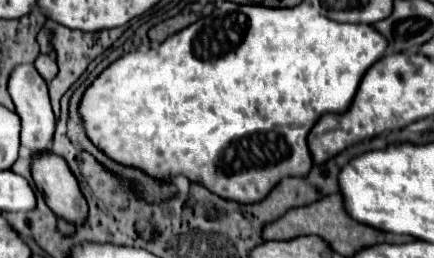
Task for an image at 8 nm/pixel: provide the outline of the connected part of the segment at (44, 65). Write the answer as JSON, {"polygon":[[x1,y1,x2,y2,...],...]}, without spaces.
{"polygon":[[40,54,40,56,36,58,34,66,36,66,36,70,40,72,40,76,42,76,46,82,50,82,50,80,56,76,56,72,58,72,56,62,54,62,50,56,46,56,46,54]]}

